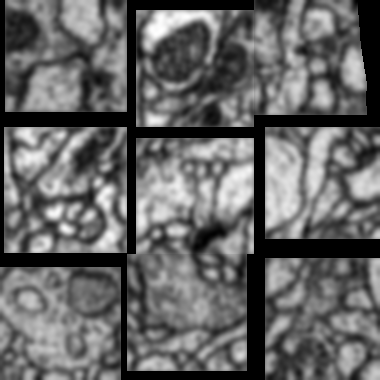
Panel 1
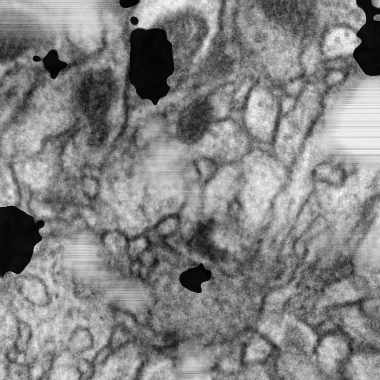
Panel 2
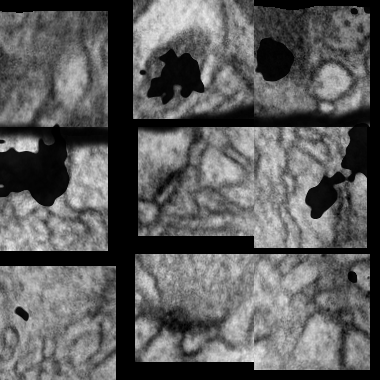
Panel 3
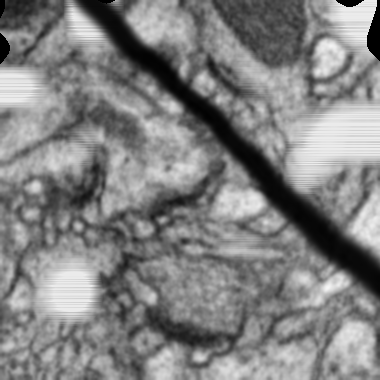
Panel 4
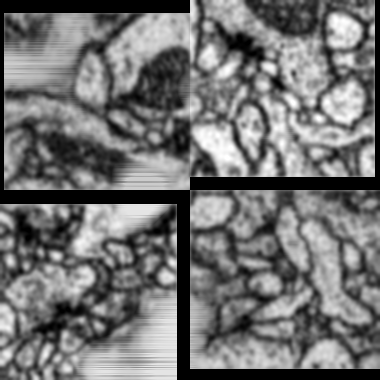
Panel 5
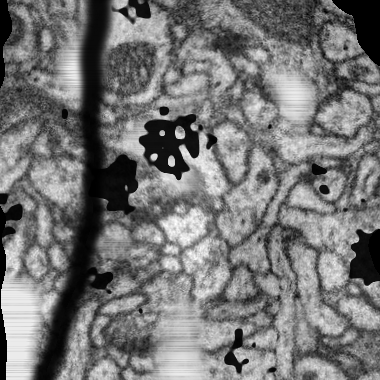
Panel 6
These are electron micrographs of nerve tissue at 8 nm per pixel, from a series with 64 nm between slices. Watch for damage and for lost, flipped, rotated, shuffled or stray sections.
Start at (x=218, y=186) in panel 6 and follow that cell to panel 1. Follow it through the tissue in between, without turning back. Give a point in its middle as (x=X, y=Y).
(x=277, y=197)

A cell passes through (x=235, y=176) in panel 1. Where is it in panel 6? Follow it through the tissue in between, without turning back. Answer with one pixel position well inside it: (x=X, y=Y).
(x=184, y=231)

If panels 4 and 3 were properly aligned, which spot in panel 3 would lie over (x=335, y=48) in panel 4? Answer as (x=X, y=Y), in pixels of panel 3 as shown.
(x=340, y=73)

